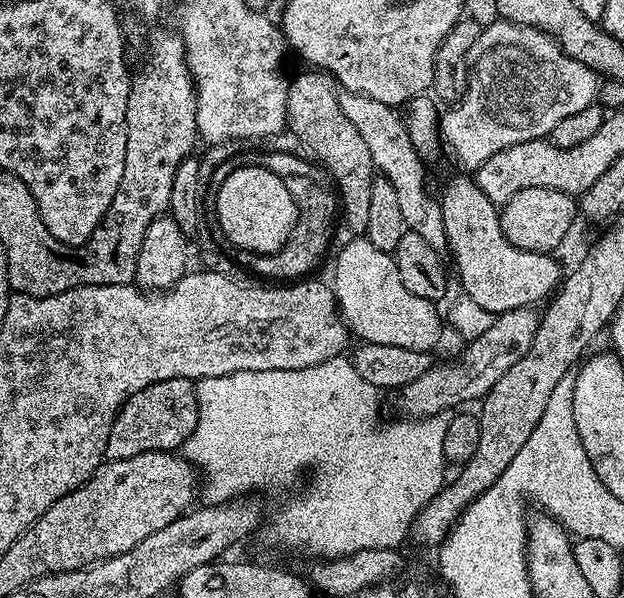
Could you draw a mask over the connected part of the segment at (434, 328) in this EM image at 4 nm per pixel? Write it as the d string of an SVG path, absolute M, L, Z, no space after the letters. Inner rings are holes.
M352 236L348 243L340 250L340 255L336 258L336 282L334 281L334 295L336 305L340 311L340 317L348 326L349 331L353 335L360 337L361 343L369 342L370 344L394 344L394 348L414 348L415 350L435 351L435 346L440 342L440 318L442 322L442 314L439 314L437 303L430 300L422 300L422 296L414 296L414 292L409 292L402 284L402 279L398 276L398 264L392 254L382 252L378 248L374 248L374 244L370 244L367 236Z

